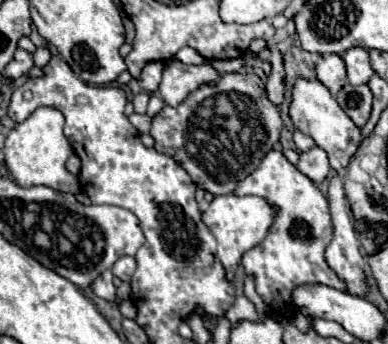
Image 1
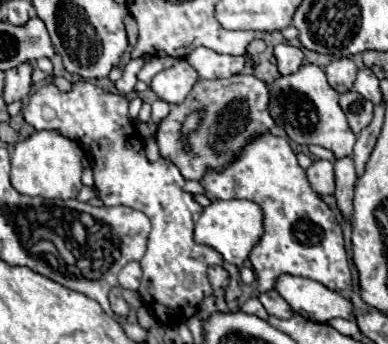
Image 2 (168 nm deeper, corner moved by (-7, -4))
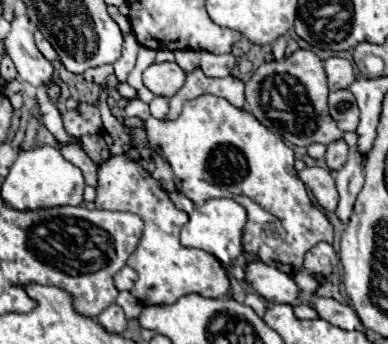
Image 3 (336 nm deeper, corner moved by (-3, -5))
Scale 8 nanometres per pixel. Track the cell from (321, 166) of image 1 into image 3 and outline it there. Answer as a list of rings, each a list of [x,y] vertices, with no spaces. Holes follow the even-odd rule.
[[[306,167],[304,171],[298,173],[298,177],[306,183],[306,187],[314,193],[316,201],[328,209],[334,211],[338,205],[338,191],[336,191],[336,181],[328,169],[322,167]]]

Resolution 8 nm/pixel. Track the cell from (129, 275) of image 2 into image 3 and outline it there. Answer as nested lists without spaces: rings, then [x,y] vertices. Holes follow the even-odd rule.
[[[122,267],[116,275],[114,275],[114,285],[118,291],[130,291],[132,285],[136,281],[136,271],[132,267]]]

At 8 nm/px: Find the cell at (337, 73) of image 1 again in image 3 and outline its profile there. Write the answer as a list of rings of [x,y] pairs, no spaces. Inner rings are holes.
[[[330,57],[324,61],[324,69],[328,75],[328,87],[330,91],[338,91],[338,89],[346,89],[352,85],[354,77],[354,69],[352,63],[340,57]]]

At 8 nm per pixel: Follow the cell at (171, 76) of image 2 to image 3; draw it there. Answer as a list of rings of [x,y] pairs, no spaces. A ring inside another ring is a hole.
[[[176,63],[150,65],[144,71],[144,85],[160,97],[172,97],[184,85],[186,73]]]

